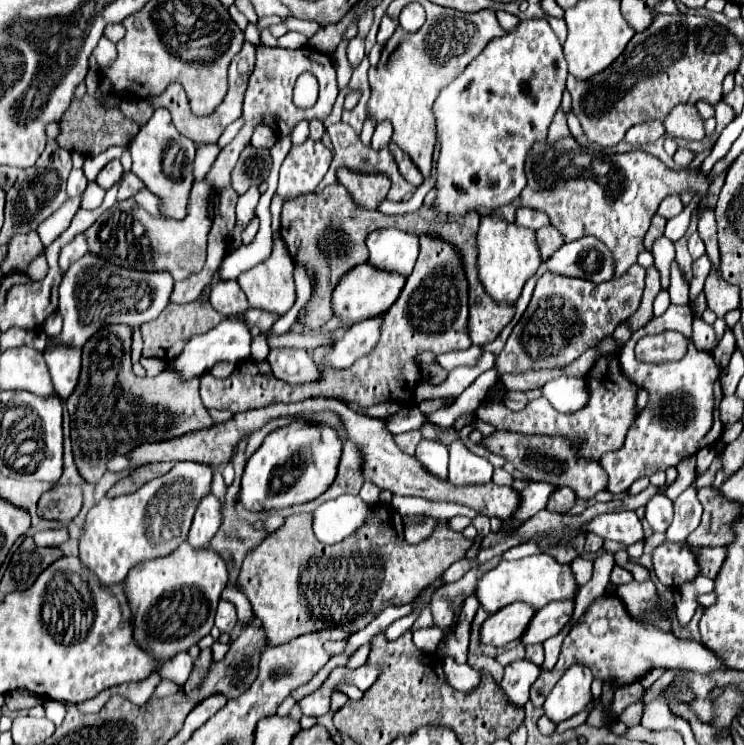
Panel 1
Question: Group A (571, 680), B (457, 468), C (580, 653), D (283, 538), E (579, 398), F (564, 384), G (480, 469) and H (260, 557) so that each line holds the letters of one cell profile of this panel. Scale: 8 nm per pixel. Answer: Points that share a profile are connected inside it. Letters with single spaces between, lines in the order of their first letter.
A
B G
C
D H
E F

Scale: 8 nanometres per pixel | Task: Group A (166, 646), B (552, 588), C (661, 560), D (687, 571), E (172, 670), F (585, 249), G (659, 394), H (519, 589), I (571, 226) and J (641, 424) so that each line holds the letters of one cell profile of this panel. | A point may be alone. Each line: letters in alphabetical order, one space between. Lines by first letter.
A
B H
C D
E
F
G J
I

